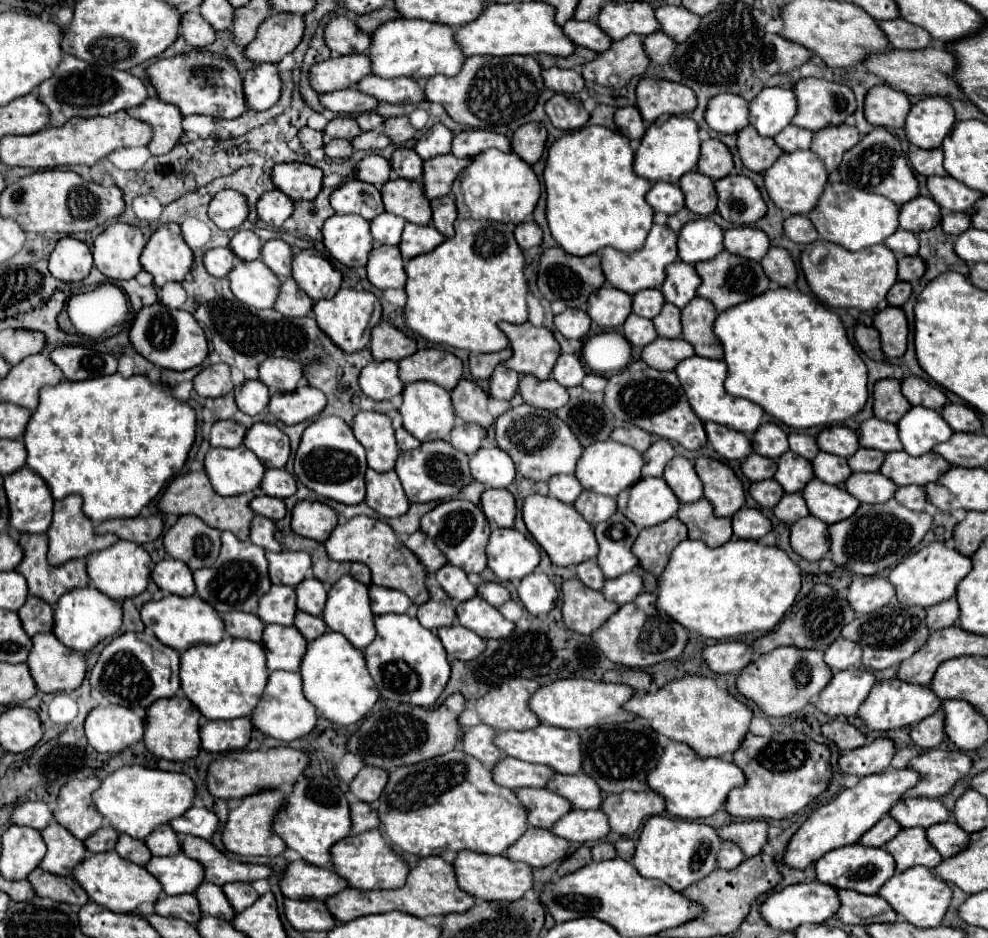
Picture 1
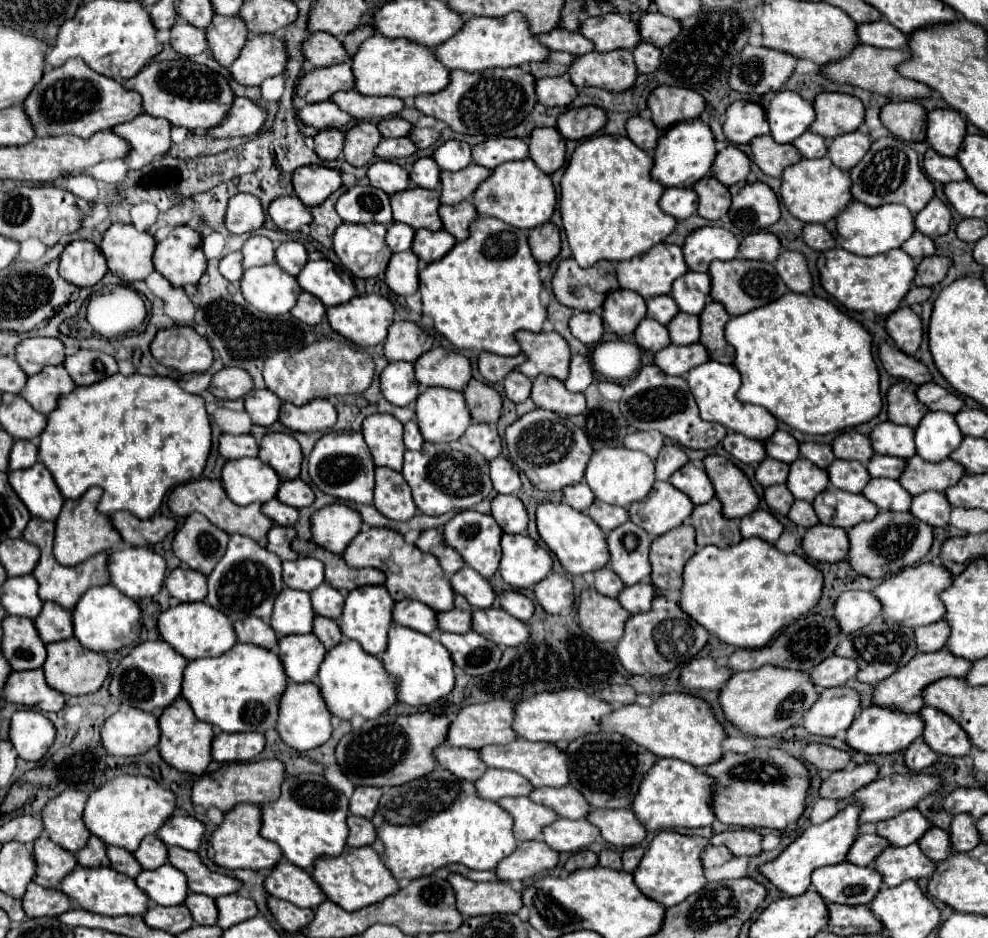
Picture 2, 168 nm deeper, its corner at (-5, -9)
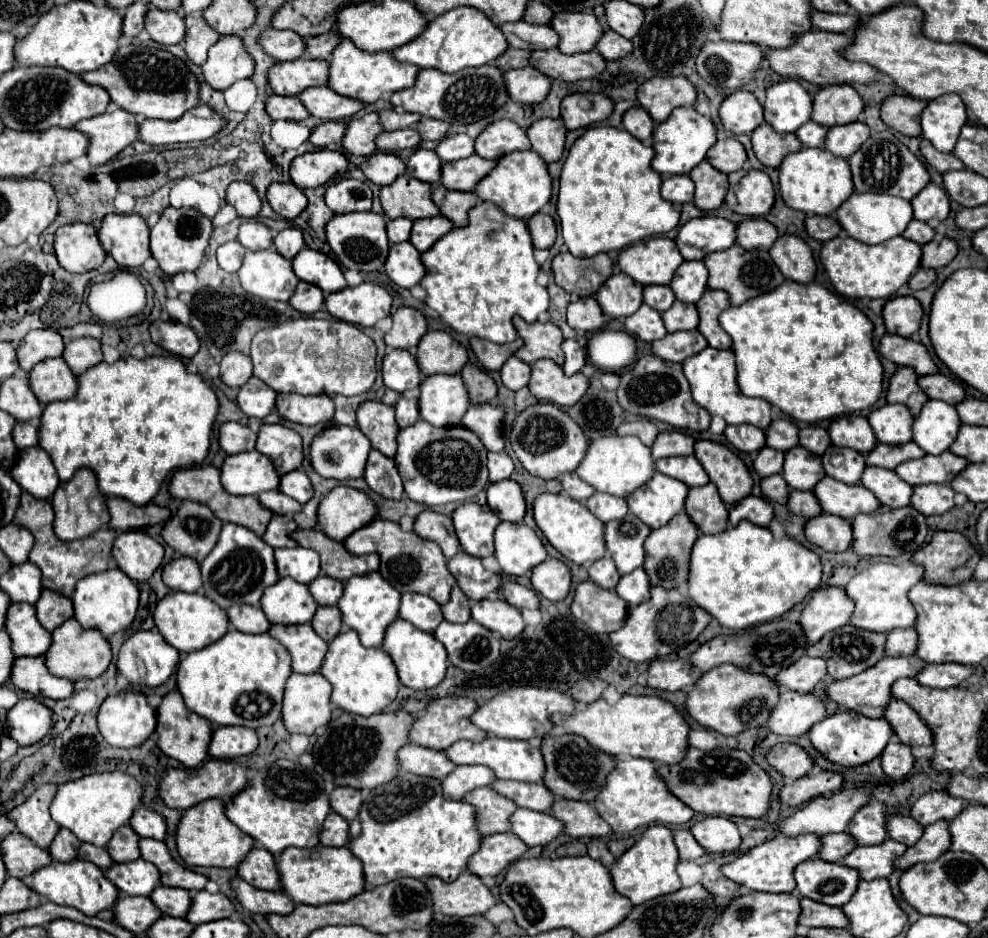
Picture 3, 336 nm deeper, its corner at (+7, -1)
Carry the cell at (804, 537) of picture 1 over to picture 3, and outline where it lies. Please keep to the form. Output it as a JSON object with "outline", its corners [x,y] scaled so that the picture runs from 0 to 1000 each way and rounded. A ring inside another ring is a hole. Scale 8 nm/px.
{"outline":[[[829,548],[827,552],[817,554],[813,567],[821,580],[833,584],[835,588],[853,588],[859,584],[863,574],[861,559],[839,548]]]}

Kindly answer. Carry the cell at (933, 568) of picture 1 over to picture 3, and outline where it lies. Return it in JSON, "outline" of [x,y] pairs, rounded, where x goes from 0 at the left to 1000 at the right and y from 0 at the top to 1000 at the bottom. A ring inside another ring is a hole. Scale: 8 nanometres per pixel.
{"outline":[[[890,599],[863,614],[861,620],[855,625],[857,633],[865,640],[865,652],[861,657],[861,665],[867,670],[882,670],[884,674],[902,674],[904,670],[924,667],[928,661],[928,652],[918,633],[924,623],[934,618],[934,612],[936,606],[924,599],[918,599],[914,603],[902,599]]]}

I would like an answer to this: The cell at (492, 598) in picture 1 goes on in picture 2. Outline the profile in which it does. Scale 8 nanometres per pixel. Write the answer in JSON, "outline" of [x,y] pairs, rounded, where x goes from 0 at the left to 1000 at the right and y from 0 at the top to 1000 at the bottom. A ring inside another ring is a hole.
{"outline":[[[521,629],[509,631],[505,635],[505,642],[507,642],[509,650],[513,650],[517,657],[521,657],[521,659],[525,659],[529,663],[533,663],[541,652],[541,644],[533,635],[529,635],[529,633],[521,631]]]}

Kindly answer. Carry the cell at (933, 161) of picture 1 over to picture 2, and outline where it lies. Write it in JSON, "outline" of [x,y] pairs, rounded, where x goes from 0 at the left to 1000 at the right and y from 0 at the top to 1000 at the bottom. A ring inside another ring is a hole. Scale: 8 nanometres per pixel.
{"outline":[[[942,158],[936,162],[934,177],[936,177],[938,188],[942,192],[946,192],[946,194],[952,194],[952,196],[969,194],[969,192],[979,192],[975,177],[967,168],[956,168],[956,166],[944,162]]]}

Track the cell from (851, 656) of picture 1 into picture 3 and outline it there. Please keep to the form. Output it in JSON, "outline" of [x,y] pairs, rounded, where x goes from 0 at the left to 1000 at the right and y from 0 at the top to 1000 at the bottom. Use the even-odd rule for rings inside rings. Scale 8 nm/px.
{"outline":[[[811,699],[807,708],[801,708],[799,712],[795,712],[795,716],[788,716],[784,723],[793,736],[799,733],[807,738],[819,738],[835,719],[837,719],[837,704]]]}

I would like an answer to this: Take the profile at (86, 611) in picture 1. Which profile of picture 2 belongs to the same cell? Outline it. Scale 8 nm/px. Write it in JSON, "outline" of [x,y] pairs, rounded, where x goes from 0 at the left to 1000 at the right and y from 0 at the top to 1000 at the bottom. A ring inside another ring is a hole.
{"outline":[[[112,623],[90,627],[78,642],[74,650],[74,672],[76,680],[96,695],[114,695],[124,689],[131,689],[137,684],[143,676],[143,648],[141,642],[131,640],[131,635],[124,635],[118,631],[118,627],[112,627]]]}

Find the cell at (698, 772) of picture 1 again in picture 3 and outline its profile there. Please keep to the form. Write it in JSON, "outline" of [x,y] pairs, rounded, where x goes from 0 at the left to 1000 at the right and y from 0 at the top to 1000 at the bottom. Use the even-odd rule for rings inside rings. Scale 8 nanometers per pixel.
{"outline":[[[627,808],[624,819],[616,825],[616,834],[608,842],[608,849],[604,849],[604,853],[602,853],[602,861],[608,870],[612,870],[612,876],[620,883],[622,889],[637,889],[643,883],[659,881],[659,878],[693,878],[703,868],[695,857],[691,857],[675,840],[675,834],[669,832],[669,827],[665,825],[665,814],[661,810],[653,810],[653,808]]]}

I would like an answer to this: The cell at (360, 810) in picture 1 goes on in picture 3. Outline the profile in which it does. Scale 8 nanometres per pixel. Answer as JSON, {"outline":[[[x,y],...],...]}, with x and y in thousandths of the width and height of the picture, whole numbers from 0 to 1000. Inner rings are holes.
{"outline":[[[335,866],[327,878],[325,900],[327,902],[351,902],[351,898],[353,898],[353,876],[349,876],[349,872],[343,870],[341,866]]]}

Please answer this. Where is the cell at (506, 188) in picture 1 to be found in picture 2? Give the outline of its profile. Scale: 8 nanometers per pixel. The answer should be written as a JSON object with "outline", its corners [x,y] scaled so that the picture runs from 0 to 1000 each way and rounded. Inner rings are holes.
{"outline":[[[537,168],[511,173],[499,181],[499,186],[481,203],[479,217],[485,224],[485,230],[499,230],[505,232],[521,243],[537,245],[556,237],[562,220],[564,220],[564,205],[558,190],[544,179]]]}

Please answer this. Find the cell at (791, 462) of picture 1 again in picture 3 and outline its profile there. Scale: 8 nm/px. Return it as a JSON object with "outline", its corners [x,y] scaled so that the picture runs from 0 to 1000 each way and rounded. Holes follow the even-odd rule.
{"outline":[[[809,475],[801,478],[795,484],[793,510],[801,520],[821,522],[833,507],[835,503],[829,486],[823,486],[821,482],[815,482],[815,478],[809,478]]]}

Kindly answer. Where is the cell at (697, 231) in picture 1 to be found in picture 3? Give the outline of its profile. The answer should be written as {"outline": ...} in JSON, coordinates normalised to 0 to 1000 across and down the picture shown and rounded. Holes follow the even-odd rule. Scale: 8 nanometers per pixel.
{"outline":[[[728,230],[701,232],[689,241],[683,258],[691,277],[712,277],[718,269],[744,260],[744,239]]]}

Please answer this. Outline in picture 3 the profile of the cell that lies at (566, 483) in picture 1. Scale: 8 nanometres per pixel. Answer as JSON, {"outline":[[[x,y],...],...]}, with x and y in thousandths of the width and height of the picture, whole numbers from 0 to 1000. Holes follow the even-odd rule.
{"outline":[[[582,503],[572,505],[572,507],[570,507],[570,512],[568,512],[568,516],[570,516],[572,527],[574,527],[574,529],[578,529],[580,533],[584,533],[584,535],[594,533],[594,531],[602,525],[602,520],[600,520],[600,518],[596,518],[594,514],[586,512],[586,510],[582,507]]]}

